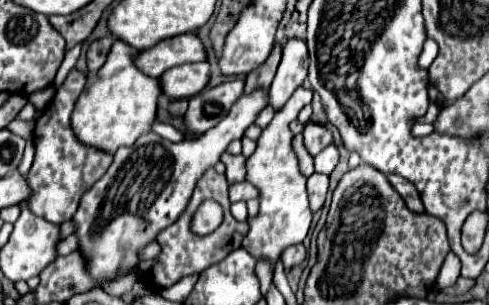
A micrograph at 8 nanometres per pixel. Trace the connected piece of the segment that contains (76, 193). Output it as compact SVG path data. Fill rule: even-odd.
M72 69L64 85L56 91L52 103L36 121L36 129L34 129L36 157L32 169L28 171L28 183L32 187L32 199L28 205L36 215L52 223L64 223L72 219L84 191L88 191L106 173L106 169L112 163L112 155L106 155L104 151L94 151L90 147L82 147L82 143L72 133L70 115L84 85L86 85L86 75Z

